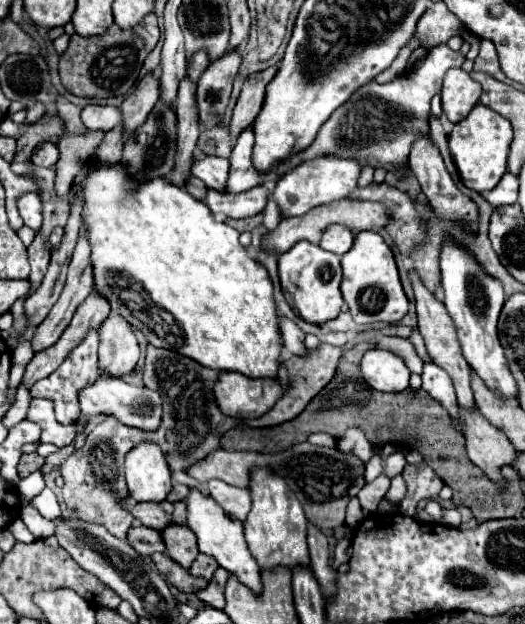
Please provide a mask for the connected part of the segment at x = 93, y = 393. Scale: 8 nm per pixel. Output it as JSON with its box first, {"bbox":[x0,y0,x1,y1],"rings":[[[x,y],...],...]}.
{"bbox":[76,369,162,449],"rings":[[[98,369],[98,375],[92,383],[88,383],[86,387],[82,387],[78,391],[78,401],[80,401],[80,409],[82,409],[82,421],[78,425],[78,435],[76,435],[76,449],[80,449],[84,445],[84,435],[82,435],[82,429],[84,429],[84,423],[88,421],[90,415],[96,415],[96,413],[110,413],[114,415],[120,423],[124,425],[130,425],[130,427],[140,427],[140,429],[156,429],[158,423],[160,423],[160,417],[162,417],[162,403],[160,403],[160,395],[152,389],[146,389],[146,387],[134,387],[134,385],[128,385],[124,383],[120,377],[106,377],[106,373],[102,373],[102,369]]]}

